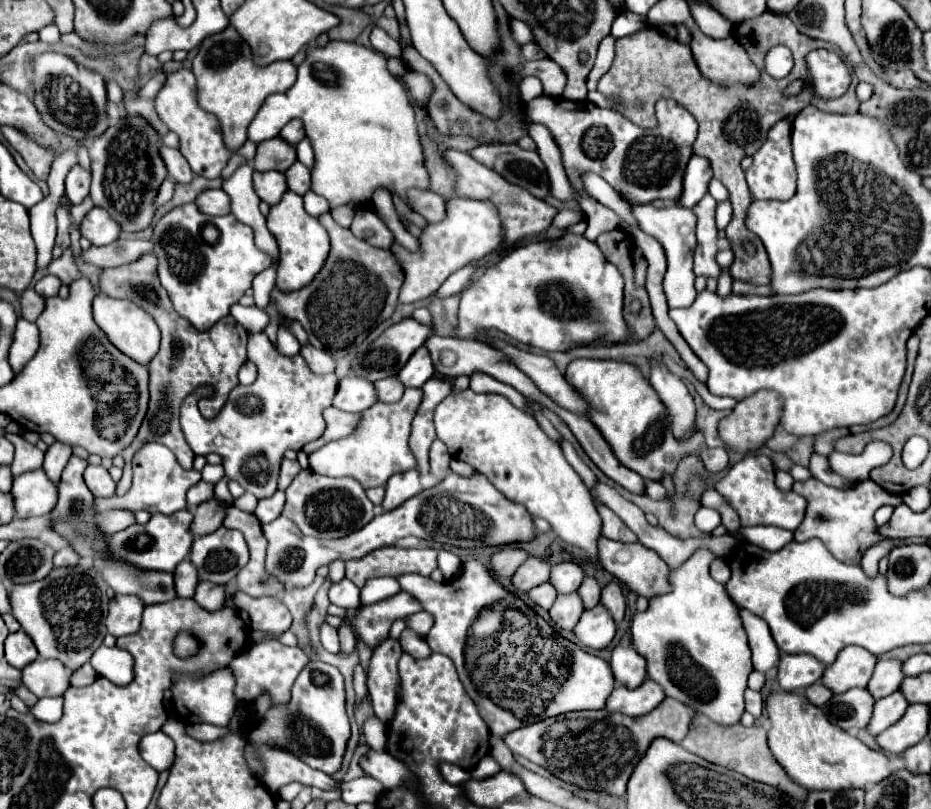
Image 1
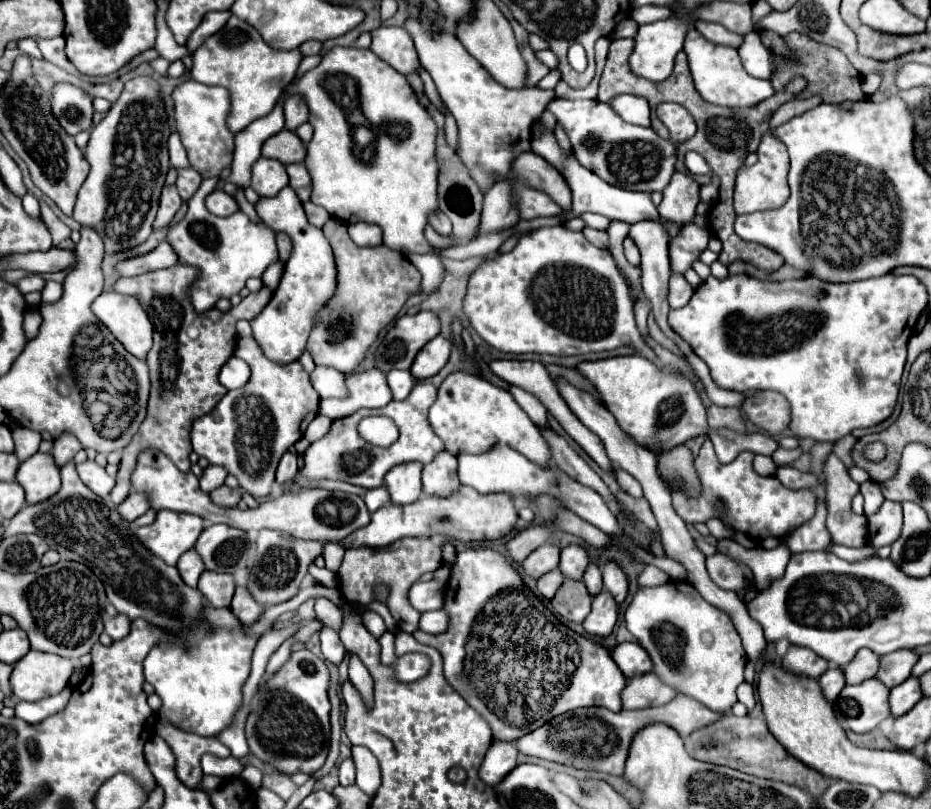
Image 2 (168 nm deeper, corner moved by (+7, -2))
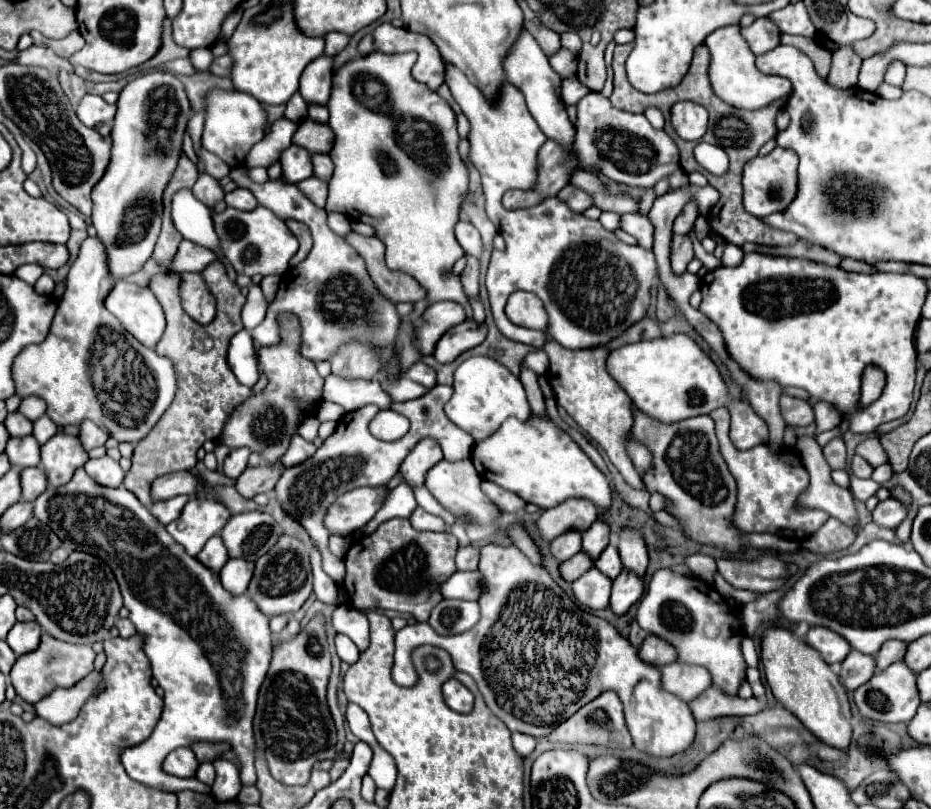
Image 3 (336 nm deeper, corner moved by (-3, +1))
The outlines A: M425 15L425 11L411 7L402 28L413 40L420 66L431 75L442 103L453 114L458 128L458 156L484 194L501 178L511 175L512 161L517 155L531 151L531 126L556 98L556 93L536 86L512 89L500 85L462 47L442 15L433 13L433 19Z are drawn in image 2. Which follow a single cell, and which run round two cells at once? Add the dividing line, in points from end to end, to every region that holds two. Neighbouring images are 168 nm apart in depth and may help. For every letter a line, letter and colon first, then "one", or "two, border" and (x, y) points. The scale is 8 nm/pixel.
A: one

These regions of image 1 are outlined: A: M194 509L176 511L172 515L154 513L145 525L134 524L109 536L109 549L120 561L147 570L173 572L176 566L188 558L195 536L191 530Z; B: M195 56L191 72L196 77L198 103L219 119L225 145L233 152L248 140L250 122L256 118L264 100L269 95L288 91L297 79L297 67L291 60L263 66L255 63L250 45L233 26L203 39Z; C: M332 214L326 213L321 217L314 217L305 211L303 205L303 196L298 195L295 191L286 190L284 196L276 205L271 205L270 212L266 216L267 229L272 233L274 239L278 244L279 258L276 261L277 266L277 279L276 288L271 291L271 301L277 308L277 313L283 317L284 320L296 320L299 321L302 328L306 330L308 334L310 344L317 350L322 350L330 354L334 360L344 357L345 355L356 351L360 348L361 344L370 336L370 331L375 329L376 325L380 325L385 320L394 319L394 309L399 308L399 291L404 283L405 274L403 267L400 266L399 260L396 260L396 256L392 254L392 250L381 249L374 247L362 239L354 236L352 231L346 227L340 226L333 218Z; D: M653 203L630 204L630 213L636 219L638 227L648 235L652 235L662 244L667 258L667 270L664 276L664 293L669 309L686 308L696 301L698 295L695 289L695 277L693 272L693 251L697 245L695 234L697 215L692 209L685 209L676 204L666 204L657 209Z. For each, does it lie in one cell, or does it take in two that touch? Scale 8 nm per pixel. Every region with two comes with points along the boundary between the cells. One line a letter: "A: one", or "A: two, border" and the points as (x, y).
A: one
B: one
C: two, border (317, 218), (325, 228), (330, 242), (325, 263), (305, 286), (291, 293), (276, 288)
D: one

